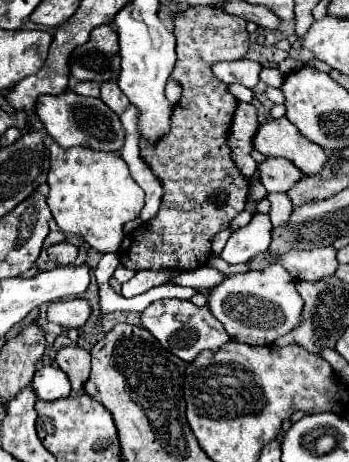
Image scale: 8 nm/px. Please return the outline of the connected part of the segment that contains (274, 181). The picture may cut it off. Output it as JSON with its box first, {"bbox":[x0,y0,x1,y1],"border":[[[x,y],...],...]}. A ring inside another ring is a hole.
{"bbox":[259,157,303,193],"border":[[[269,157],[267,161],[263,161],[259,165],[259,175],[269,193],[271,191],[287,193],[303,177],[303,173],[291,161],[279,157]]]}

